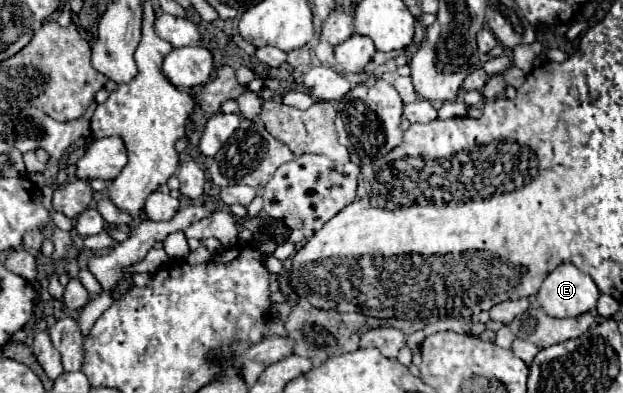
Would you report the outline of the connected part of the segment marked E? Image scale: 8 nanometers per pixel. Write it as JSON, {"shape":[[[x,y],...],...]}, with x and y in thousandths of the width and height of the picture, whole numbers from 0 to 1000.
{"shape":[[[899,672],[867,728],[864,774],[886,809],[931,804],[957,789],[963,738],[953,712],[921,672]]]}

